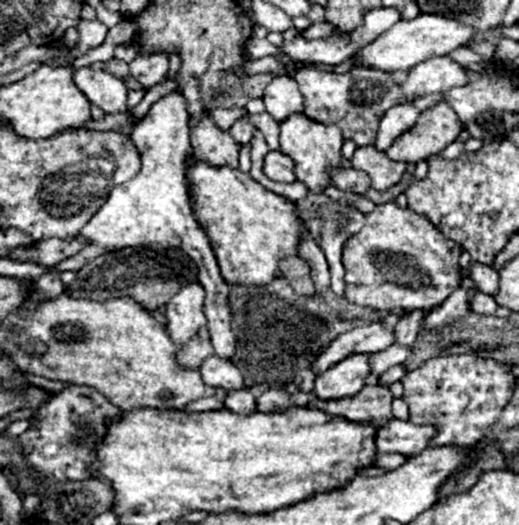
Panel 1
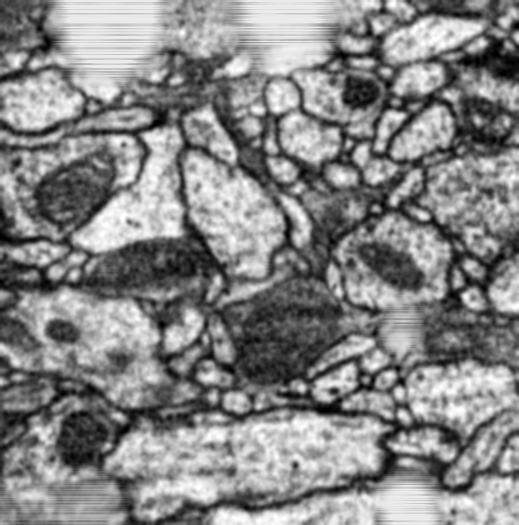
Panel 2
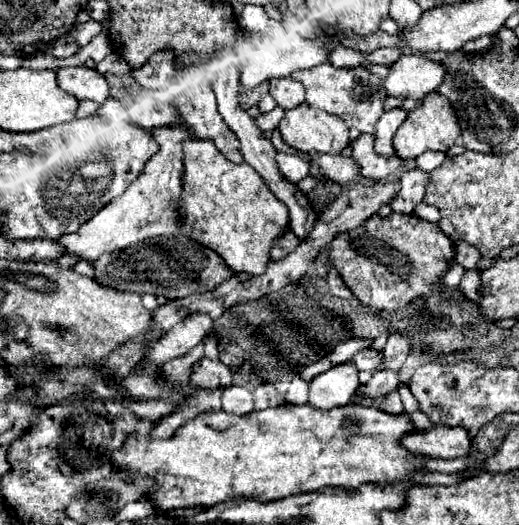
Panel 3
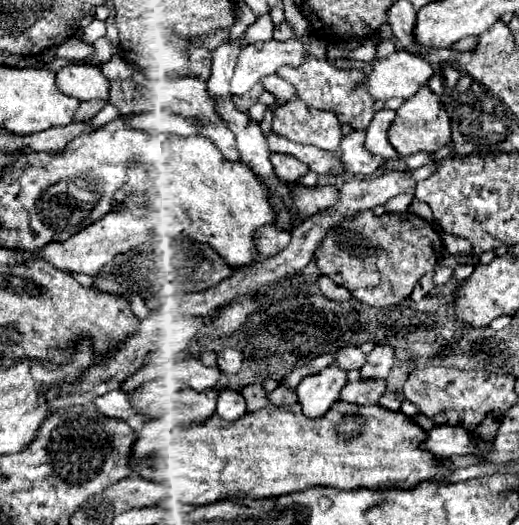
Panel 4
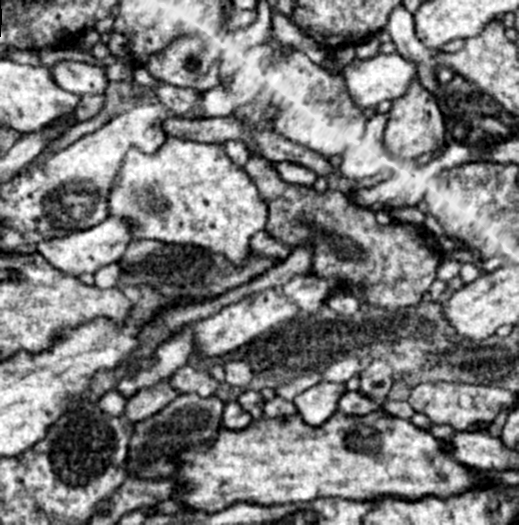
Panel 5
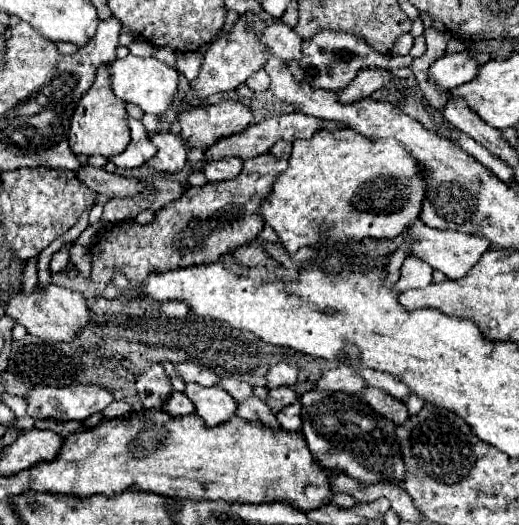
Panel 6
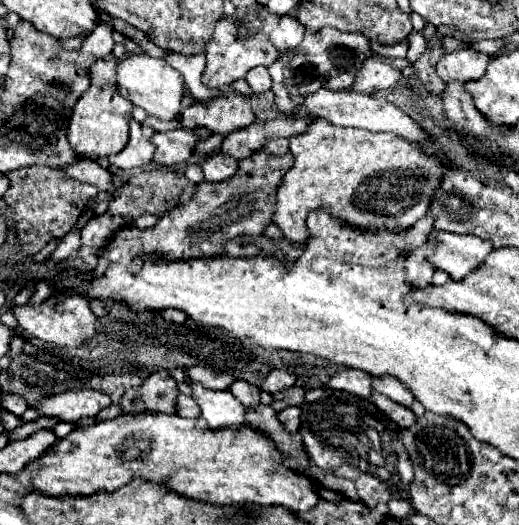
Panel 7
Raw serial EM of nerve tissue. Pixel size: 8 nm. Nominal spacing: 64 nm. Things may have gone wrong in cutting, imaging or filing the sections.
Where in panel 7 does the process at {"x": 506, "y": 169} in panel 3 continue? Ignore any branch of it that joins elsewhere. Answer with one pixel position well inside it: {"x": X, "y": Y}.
{"x": 46, "y": 205}

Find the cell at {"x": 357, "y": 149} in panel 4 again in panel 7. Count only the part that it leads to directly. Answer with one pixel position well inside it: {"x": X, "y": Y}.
{"x": 175, "y": 146}

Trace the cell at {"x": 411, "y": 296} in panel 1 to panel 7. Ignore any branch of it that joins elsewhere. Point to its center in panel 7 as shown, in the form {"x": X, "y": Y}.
{"x": 245, "y": 204}

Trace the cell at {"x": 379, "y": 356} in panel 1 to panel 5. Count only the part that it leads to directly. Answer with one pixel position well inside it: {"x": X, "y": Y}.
{"x": 336, "y": 373}

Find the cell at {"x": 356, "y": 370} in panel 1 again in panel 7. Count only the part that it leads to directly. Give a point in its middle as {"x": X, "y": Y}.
{"x": 221, "y": 411}

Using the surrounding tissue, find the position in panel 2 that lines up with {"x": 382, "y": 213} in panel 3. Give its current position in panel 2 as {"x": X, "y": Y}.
{"x": 377, "y": 216}

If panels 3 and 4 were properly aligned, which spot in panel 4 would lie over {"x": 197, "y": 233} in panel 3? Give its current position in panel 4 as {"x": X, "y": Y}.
{"x": 191, "y": 231}

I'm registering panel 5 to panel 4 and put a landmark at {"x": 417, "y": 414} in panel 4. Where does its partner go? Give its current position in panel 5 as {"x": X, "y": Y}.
{"x": 422, "y": 422}

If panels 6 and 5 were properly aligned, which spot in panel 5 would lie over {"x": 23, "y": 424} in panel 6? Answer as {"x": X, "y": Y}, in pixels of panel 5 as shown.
{"x": 500, "y": 427}

